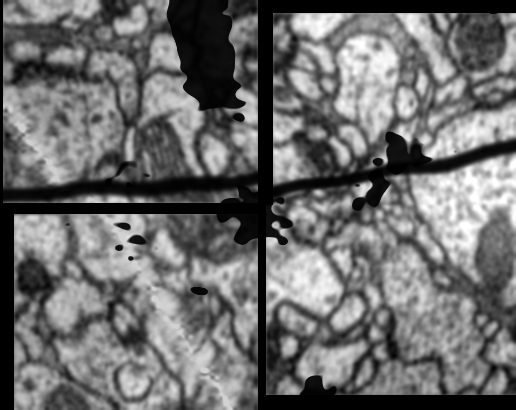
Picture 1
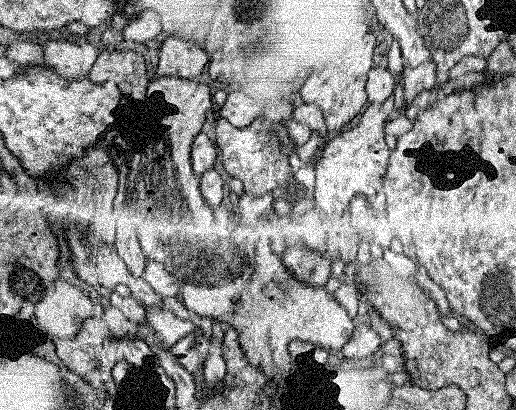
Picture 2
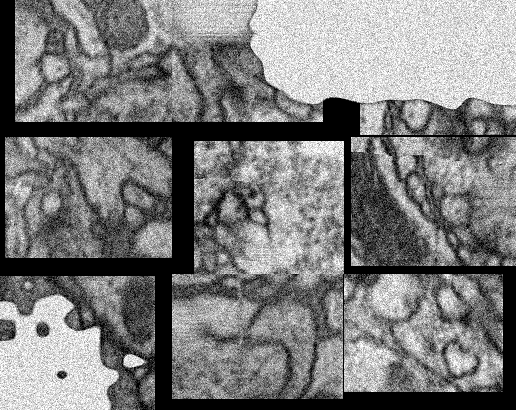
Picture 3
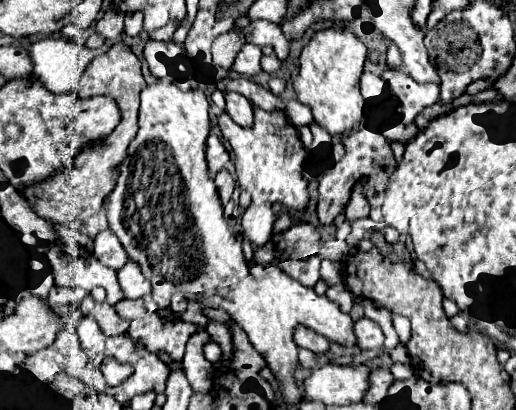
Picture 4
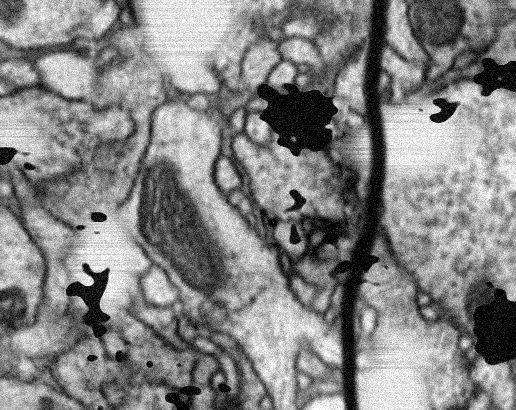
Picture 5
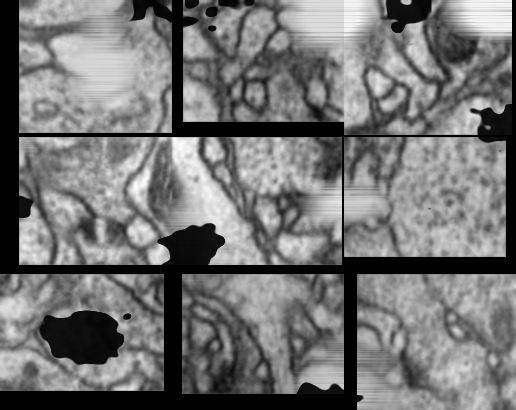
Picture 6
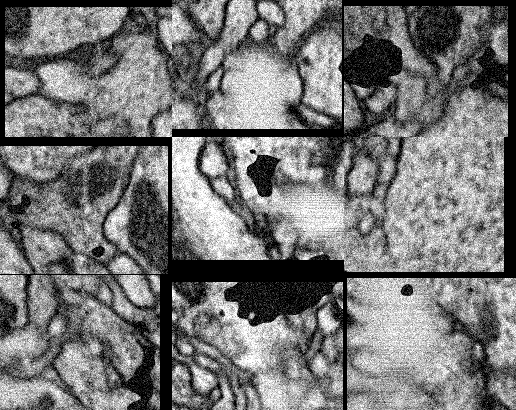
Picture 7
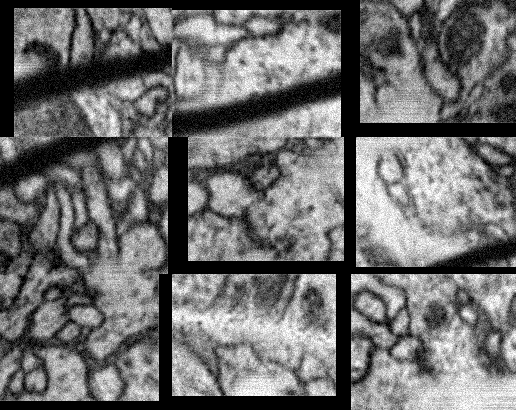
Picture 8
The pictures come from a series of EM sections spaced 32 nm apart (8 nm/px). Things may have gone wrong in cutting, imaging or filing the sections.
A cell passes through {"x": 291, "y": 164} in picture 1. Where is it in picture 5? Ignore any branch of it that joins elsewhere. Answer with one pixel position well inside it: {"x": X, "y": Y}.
{"x": 294, "y": 179}

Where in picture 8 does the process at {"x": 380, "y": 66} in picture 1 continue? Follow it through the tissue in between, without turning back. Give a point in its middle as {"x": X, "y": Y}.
{"x": 154, "y": 372}

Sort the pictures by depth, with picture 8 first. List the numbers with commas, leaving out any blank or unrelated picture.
8, 7, 6, 5, 4, 3, 2, 1

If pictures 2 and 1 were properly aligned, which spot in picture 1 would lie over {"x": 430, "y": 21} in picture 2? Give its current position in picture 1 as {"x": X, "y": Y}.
{"x": 462, "y": 39}

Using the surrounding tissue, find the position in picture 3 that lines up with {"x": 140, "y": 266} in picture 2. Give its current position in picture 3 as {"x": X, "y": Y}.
{"x": 307, "y": 116}

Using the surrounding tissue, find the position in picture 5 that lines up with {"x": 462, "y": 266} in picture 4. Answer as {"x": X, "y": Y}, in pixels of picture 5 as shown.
{"x": 444, "y": 258}

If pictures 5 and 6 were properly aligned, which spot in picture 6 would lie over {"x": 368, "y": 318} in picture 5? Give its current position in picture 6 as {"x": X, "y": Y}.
{"x": 399, "y": 335}

